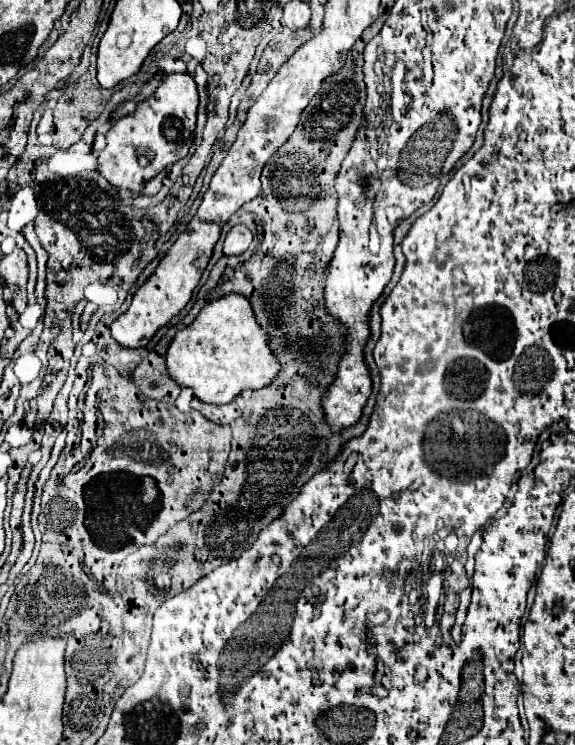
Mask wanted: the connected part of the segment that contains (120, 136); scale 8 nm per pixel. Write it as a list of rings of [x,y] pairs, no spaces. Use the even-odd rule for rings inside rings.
[[[190,73],[168,75],[152,97],[138,103],[132,115],[118,119],[106,133],[106,149],[98,157],[98,171],[114,187],[140,193],[142,187],[164,167],[188,155],[188,149],[194,141],[196,109],[198,91],[194,77]]]

